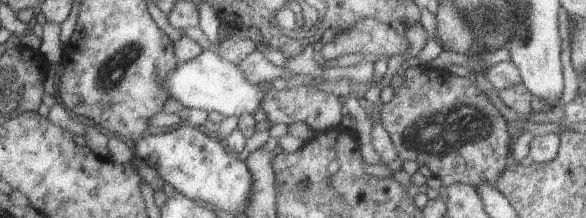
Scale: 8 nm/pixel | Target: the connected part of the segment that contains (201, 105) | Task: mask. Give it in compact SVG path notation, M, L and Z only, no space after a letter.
M211 45L209 49L204 49L204 54L199 54L191 61L179 63L176 70L168 74L167 88L172 92L172 98L190 109L198 108L208 113L220 112L225 117L240 118L243 114L254 116L263 106L269 84L250 83L237 64L223 59L212 48Z

